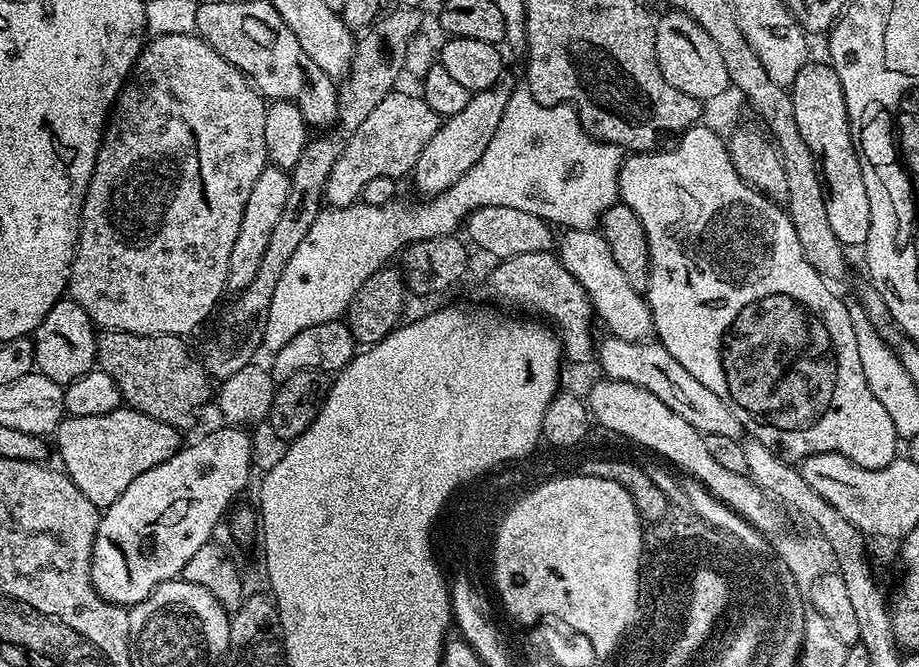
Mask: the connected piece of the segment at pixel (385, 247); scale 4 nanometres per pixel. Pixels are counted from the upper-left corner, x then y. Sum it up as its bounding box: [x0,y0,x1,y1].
[264,90,621,354]

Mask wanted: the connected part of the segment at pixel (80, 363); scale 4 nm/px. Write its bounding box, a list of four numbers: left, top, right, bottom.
[32,298,98,386]

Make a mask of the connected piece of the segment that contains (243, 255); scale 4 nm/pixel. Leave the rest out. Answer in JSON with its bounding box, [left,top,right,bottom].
[227,166,290,294]

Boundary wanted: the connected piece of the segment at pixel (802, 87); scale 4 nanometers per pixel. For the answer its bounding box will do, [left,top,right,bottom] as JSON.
[790,63,870,246]

